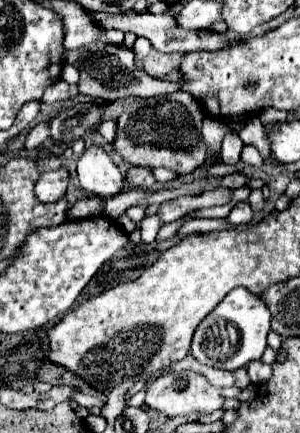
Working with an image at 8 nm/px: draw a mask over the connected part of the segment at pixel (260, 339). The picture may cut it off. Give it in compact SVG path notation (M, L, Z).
M235 288L197 326L191 342L191 354L201 364L219 370L243 368L247 366L247 362L259 360L263 350L267 348L267 334L271 330L269 322L271 322L271 314L265 302L259 296L247 292L247 288Z

